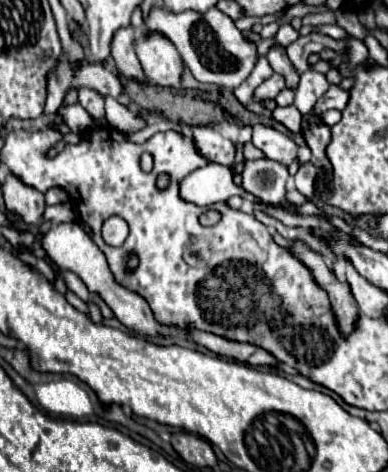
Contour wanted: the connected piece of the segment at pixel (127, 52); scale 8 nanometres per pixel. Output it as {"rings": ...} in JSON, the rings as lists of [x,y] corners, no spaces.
{"rings":[[[126,27],[122,31],[118,31],[118,35],[114,35],[114,43],[112,43],[112,59],[118,67],[118,73],[126,79],[134,79],[138,83],[150,83],[138,63],[138,57],[134,55],[134,43],[130,43],[130,39],[134,39],[134,29]]]}

